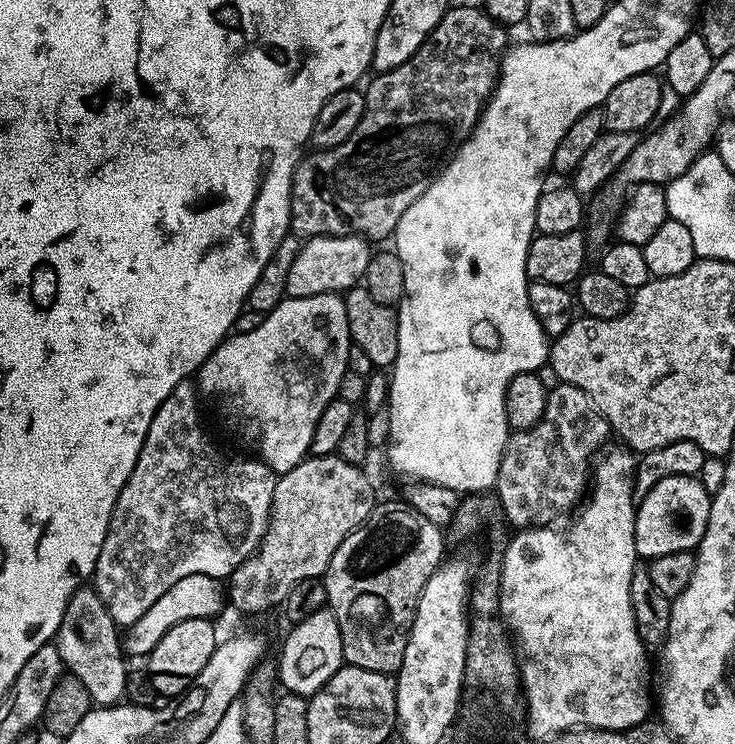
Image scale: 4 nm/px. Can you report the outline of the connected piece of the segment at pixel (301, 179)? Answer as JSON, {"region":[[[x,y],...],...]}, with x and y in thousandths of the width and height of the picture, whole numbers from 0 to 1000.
{"region":[[[631,5],[627,11],[615,8],[601,24],[601,30],[596,30],[596,35],[590,35],[590,40],[580,51],[580,56],[574,56],[574,62],[569,62],[565,73],[552,78],[552,83],[547,83],[547,89],[536,89],[536,94],[507,101],[507,108],[502,110],[501,118],[498,117],[495,124],[495,157],[493,164],[487,164],[482,180],[476,180],[476,185],[471,185],[471,191],[465,191],[465,196],[420,203],[404,220],[403,233],[397,241],[396,310],[410,320],[494,317],[502,324],[510,325],[510,323],[520,321],[521,317],[532,319],[537,313],[547,288],[552,288],[552,282],[558,282],[558,277],[563,277],[563,272],[569,272],[569,266],[574,266],[574,261],[580,261],[580,255],[599,235],[607,216],[619,210],[627,194],[634,192],[637,181],[648,173],[648,167],[653,163],[653,152],[659,149],[664,130],[675,120],[675,109],[680,105],[680,82],[686,79],[686,71],[694,59],[694,52],[691,54],[691,48],[686,43],[690,43],[687,34],[680,32],[668,19],[659,15],[657,9],[648,7],[646,11],[642,5]]]}

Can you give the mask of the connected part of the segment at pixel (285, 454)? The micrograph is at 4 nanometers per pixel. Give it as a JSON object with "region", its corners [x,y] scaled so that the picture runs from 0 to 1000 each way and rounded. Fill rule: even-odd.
{"region":[[[445,392],[444,395],[427,395],[416,401],[392,398],[371,419],[361,423],[355,429],[352,438],[347,444],[340,444],[340,449],[312,450],[282,478],[269,496],[269,507],[272,505],[272,516],[269,511],[269,527],[279,539],[283,536],[286,542],[295,543],[299,547],[299,554],[305,558],[305,565],[310,569],[312,578],[322,581],[340,601],[348,602],[347,612],[359,620],[363,629],[370,630],[377,637],[385,637],[400,632],[400,626],[405,626],[405,621],[414,618],[423,606],[427,578],[437,565],[438,552],[461,531],[465,508],[473,499],[476,462],[478,452],[475,449],[475,433],[471,429],[471,411],[467,397]]]}

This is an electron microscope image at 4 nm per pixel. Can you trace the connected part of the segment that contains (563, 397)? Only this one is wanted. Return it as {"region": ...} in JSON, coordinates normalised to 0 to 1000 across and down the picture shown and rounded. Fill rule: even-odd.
{"region":[[[761,513],[752,517],[746,522],[743,551],[737,551],[737,562],[732,562],[732,567],[721,578],[697,581],[680,617],[672,667],[678,673],[683,694],[686,688],[687,696],[698,704],[698,711],[702,712],[739,710],[750,706],[755,700],[751,699],[755,694],[773,687],[777,690],[790,676],[801,655],[803,636],[807,633],[814,609],[829,595],[826,594],[827,586],[830,587],[827,569],[822,558],[805,544],[805,536],[792,524],[786,524],[786,519]]]}

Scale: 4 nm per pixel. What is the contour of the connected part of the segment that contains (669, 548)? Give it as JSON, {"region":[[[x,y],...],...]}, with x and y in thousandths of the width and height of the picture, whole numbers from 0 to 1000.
{"region":[[[913,640],[901,642],[879,669],[868,673],[865,685],[865,745],[878,754],[895,750],[901,745],[922,745],[939,742],[951,731],[966,696],[969,667],[952,652],[947,640]]]}

